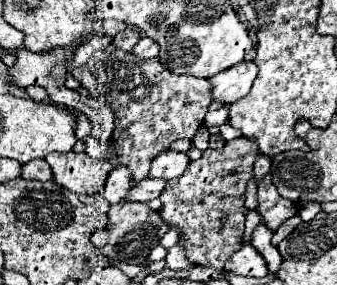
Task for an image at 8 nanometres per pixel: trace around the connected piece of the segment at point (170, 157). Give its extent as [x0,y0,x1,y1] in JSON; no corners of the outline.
[150,149,188,179]

